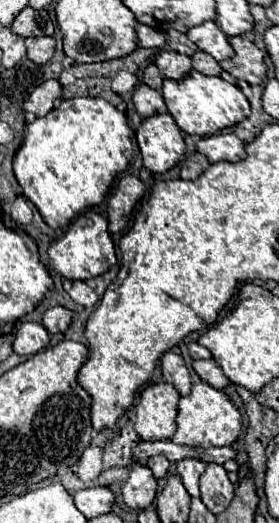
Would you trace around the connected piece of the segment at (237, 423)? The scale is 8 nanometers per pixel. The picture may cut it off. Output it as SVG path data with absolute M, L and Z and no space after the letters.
M205 381L193 383L191 395L179 399L179 415L177 415L177 433L173 435L173 443L177 445L199 445L199 447L225 447L231 445L243 427L243 417L237 405L223 389L215 389Z

